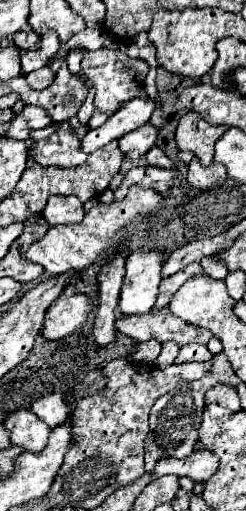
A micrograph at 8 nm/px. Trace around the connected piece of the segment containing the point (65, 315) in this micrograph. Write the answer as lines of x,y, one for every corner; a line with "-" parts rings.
85,294
59,296
45,312
41,334
47,340
61,340
75,328
83,326
89,316
89,298

